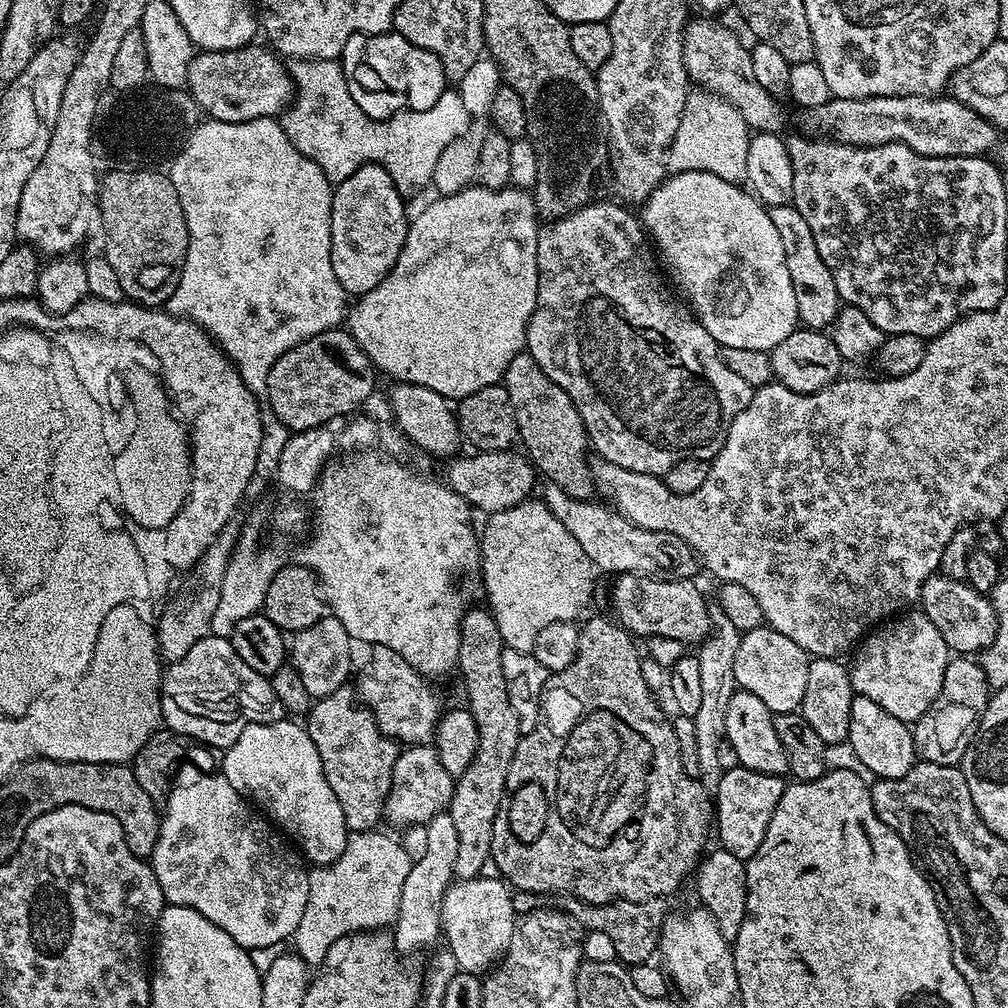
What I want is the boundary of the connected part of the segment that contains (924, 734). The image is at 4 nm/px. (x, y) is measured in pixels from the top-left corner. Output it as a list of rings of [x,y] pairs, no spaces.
[[[968,656],[949,659],[938,698],[927,708],[926,714],[915,721],[912,728],[913,740],[921,759],[934,765],[959,765],[976,736],[976,728],[988,705],[989,695],[988,679],[979,661]]]

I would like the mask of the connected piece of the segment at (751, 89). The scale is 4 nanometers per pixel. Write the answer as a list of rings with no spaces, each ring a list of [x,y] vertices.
[[[704,18],[708,20],[689,19],[687,28],[684,29],[684,65],[688,71],[689,77],[696,80],[701,89],[709,92],[715,92],[717,96],[727,98],[740,112],[744,113],[744,121],[749,129],[756,132],[774,132],[783,133],[784,112],[779,108],[777,97],[772,96],[758,83],[758,78],[754,78],[754,62],[749,45],[743,44],[730,29],[724,24],[715,24],[715,19]]]

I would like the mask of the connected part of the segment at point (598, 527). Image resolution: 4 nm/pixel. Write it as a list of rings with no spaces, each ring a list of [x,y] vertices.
[[[551,482],[545,483],[542,501],[553,512],[566,530],[578,540],[590,562],[602,573],[623,574],[663,574],[668,578],[680,578],[685,573],[698,568],[698,557],[692,547],[682,538],[665,532],[655,532],[631,524],[619,511],[602,504],[595,504],[595,499],[579,500],[571,496],[564,488]]]

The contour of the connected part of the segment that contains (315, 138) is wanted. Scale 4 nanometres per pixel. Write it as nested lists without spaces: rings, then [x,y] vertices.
[[[296,58],[291,61],[291,64],[290,77],[294,89],[294,99],[282,116],[284,133],[288,135],[292,145],[302,155],[318,165],[333,182],[350,178],[350,174],[354,174],[354,170],[358,170],[364,164],[382,164],[390,174],[394,186],[400,191],[400,195],[411,198],[415,192],[420,192],[424,187],[432,184],[434,166],[438,166],[438,158],[442,154],[442,150],[446,150],[446,146],[451,140],[457,140],[459,136],[469,131],[470,117],[466,107],[462,104],[459,91],[446,90],[438,98],[438,102],[434,102],[434,106],[430,106],[430,110],[398,112],[386,120],[372,120],[360,109],[358,102],[354,102],[348,80],[344,77],[344,65],[339,59],[305,60]]]

